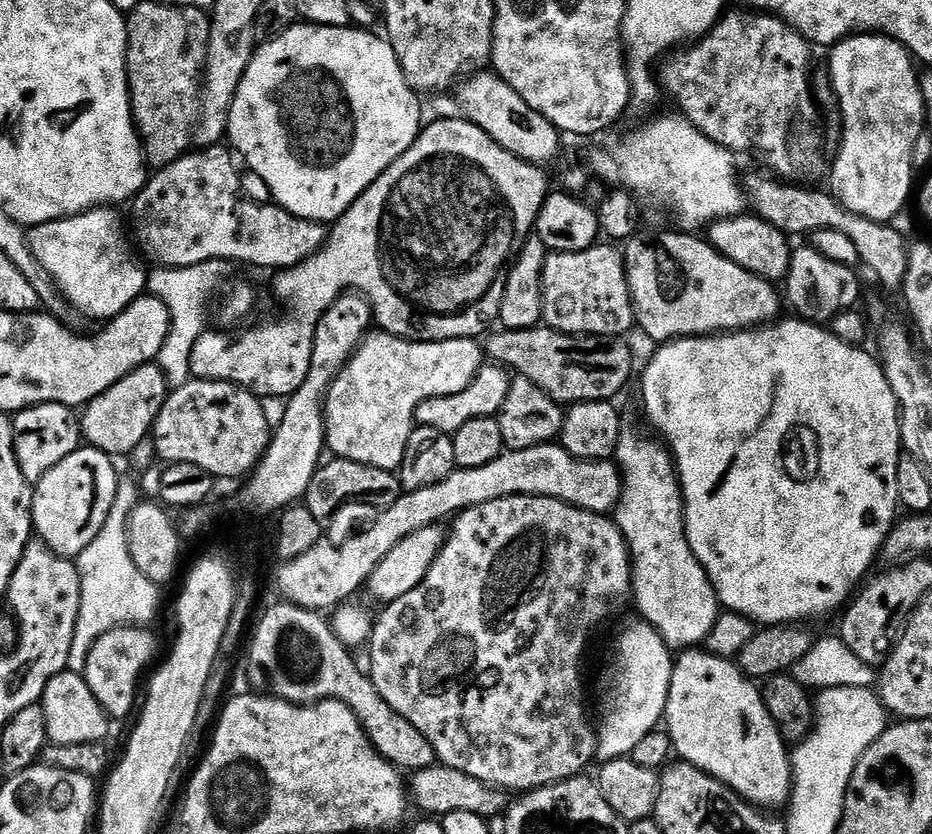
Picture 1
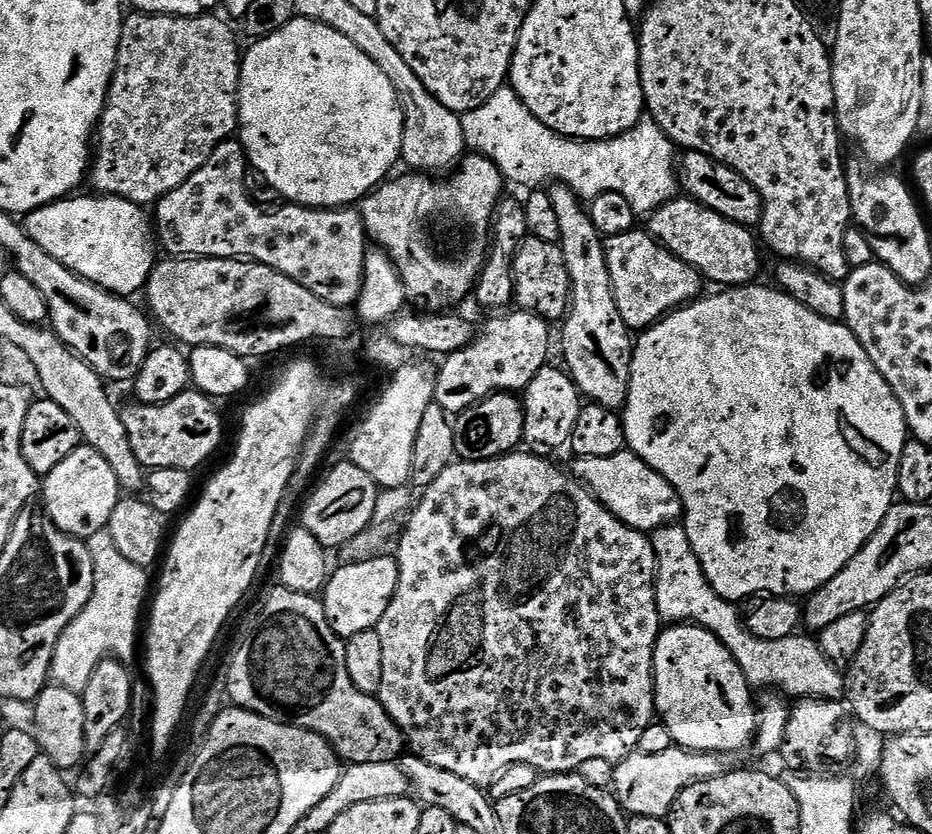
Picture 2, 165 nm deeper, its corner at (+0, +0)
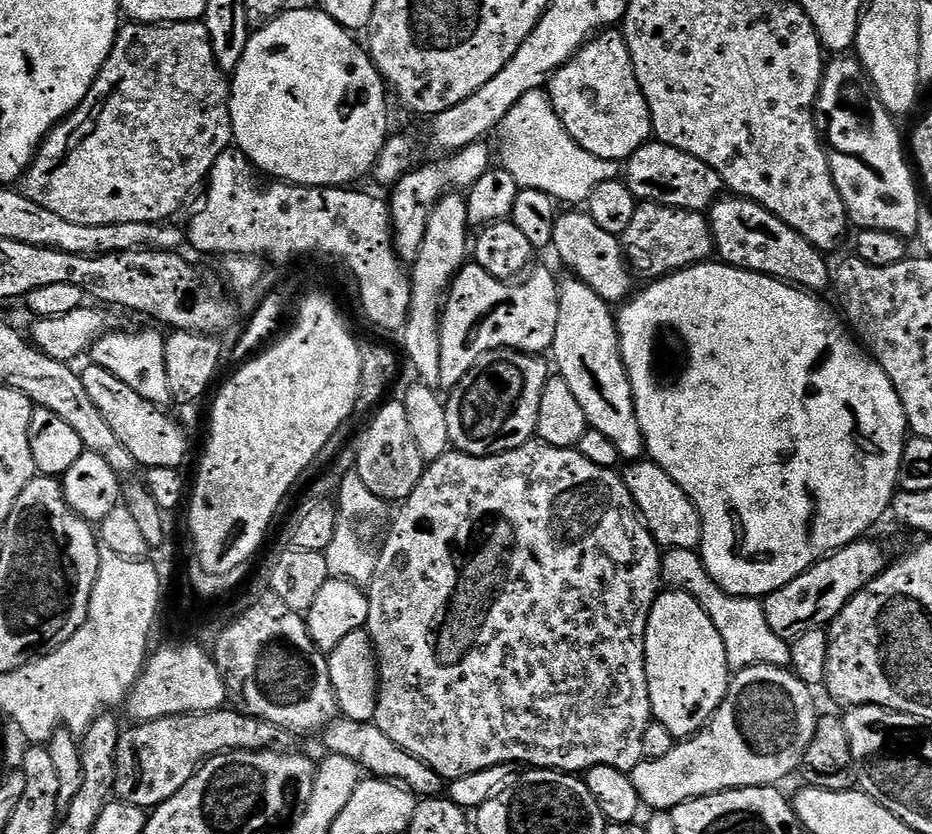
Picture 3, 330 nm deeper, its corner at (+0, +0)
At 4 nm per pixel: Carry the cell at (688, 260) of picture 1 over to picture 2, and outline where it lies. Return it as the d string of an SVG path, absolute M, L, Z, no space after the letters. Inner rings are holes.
M633 230L607 237L604 240L604 253L618 314L622 314L622 322L626 322L629 330L650 328L663 320L669 312L692 303L701 295L700 271L666 250L663 244L647 231Z

